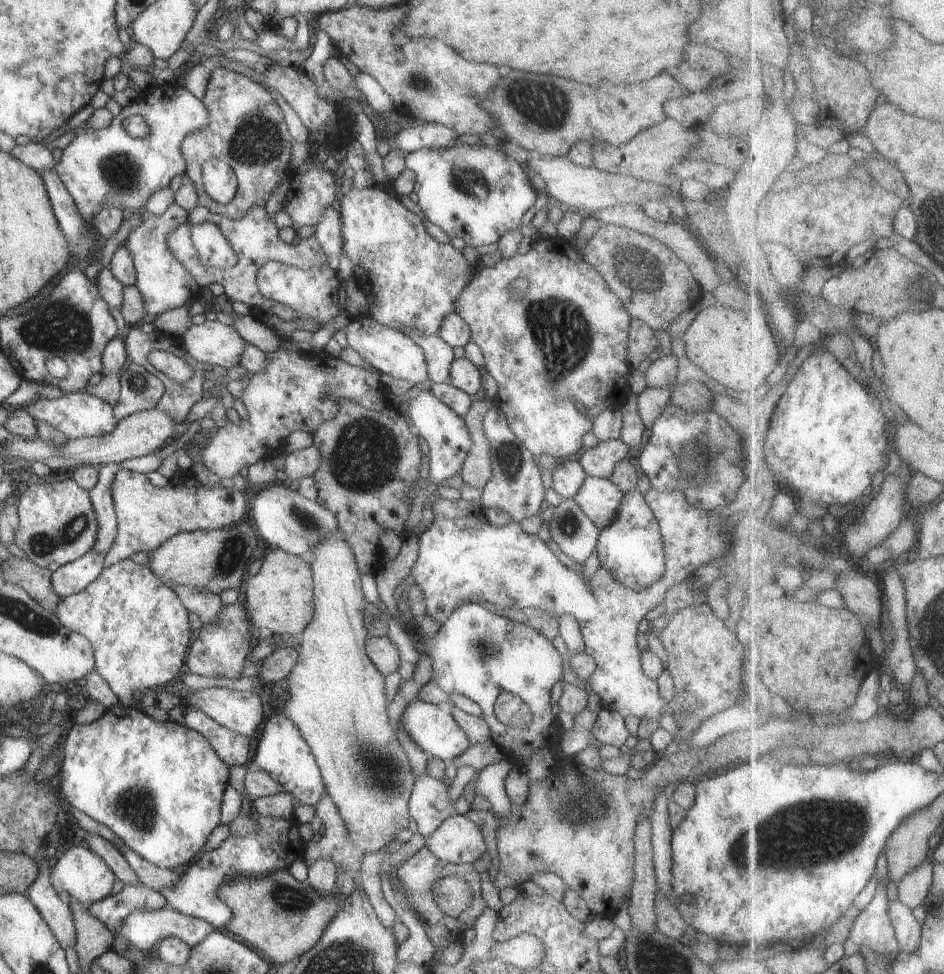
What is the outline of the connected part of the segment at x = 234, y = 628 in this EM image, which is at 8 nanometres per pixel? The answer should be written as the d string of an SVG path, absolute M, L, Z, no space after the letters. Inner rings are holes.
M242 601L223 606L218 614L218 622L204 625L195 633L194 640L189 646L190 652L186 656L186 666L192 674L236 680L242 677L242 670L248 663L248 654L255 643L255 634L256 631L248 620Z

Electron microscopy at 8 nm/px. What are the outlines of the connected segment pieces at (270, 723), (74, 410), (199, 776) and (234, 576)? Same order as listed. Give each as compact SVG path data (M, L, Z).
M280 709L265 720L262 726L262 739L258 740L257 750L259 752L257 765L261 770L268 772L276 782L285 786L284 791L292 794L296 803L316 807L318 800L322 800L325 790L318 764L298 728Z
M66 392L62 398L50 400L49 398L35 399L29 404L20 407L28 416L32 416L34 422L44 422L58 432L64 434L67 440L76 440L82 437L96 437L106 435L116 428L119 420L116 420L113 407L98 396L92 396L83 392Z
M117 703L115 706L106 709L96 722L92 720L90 724L75 724L70 732L66 734L64 760L60 764L60 772L55 784L58 787L63 804L69 804L74 810L79 810L82 814L90 816L92 820L109 828L116 834L116 837L124 842L128 849L136 852L138 856L144 858L144 861L151 862L152 865L158 866L158 868L170 870L188 864L206 844L213 830L221 824L221 803L224 790L229 784L229 769L226 762L220 760L216 750L210 746L210 742L202 734L173 721L158 722L141 712L140 708L136 708L136 706L122 706L121 703Z
M249 516L234 526L218 530L194 530L168 538L156 550L150 550L146 566L164 586L190 586L194 590L206 590L222 595L228 590L241 590L244 571L253 558L260 554L262 542Z

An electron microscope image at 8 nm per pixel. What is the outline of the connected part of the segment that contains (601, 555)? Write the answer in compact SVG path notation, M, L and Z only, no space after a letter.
M638 489L624 493L614 522L600 530L595 554L600 565L630 590L648 587L663 575L666 560L660 525Z

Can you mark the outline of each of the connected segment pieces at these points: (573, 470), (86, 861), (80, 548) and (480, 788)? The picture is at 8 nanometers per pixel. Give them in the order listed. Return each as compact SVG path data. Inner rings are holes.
M574 458L559 461L556 470L553 470L553 489L562 496L562 499L573 499L578 494L588 476L584 468Z
M84 844L67 846L59 853L51 868L50 884L58 893L66 892L71 900L90 907L94 902L99 902L112 894L116 878L112 870L90 848L84 847Z
M69 476L32 484L17 500L19 526L14 542L38 568L54 572L91 552L96 544L98 520L89 492Z
M500 760L481 770L474 784L474 796L482 796L490 802L496 816L510 816L512 803L505 792L505 779L513 765L508 760Z

